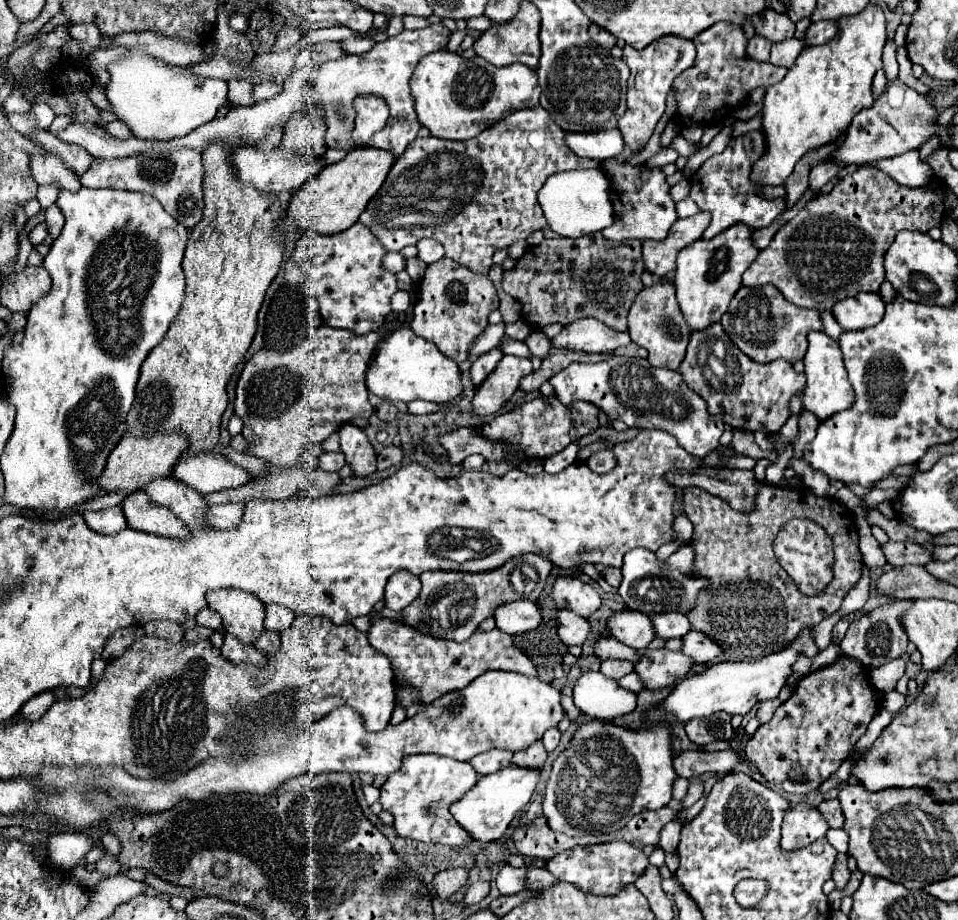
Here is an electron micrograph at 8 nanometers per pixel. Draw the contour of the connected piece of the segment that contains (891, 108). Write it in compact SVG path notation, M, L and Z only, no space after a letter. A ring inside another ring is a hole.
M889 80L885 92L879 96L873 108L867 112L861 110L853 118L845 142L831 156L845 166L861 166L873 160L899 156L907 150L917 150L931 134L935 134L935 120L935 108L925 100L925 96L919 96L913 88L901 84L899 80Z

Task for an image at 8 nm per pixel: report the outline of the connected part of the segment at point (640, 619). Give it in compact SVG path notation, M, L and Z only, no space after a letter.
M627 608L621 612L613 612L607 618L607 628L613 638L635 650L645 650L647 644L655 638L649 616L635 614L635 610L627 610Z

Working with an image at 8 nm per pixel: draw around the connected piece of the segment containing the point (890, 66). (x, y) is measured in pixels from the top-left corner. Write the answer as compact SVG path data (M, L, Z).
M887 40L885 44L885 52L883 52L883 70L887 74L887 78L897 78L897 44L893 40Z

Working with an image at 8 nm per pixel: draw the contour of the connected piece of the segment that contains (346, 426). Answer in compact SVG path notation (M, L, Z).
M343 422L337 430L339 442L341 442L341 452L345 454L347 462L353 468L355 476L367 476L375 472L375 450L365 436L365 432L351 422Z

